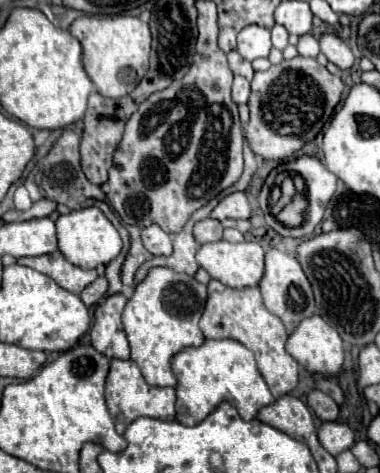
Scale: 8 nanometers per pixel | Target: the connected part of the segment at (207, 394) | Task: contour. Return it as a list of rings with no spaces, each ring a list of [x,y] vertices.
[[[234,339],[204,341],[200,347],[186,347],[186,349],[182,349],[180,353],[176,353],[172,357],[172,373],[178,379],[178,385],[176,385],[176,397],[178,397],[176,399],[176,419],[180,423],[184,423],[184,425],[200,423],[222,401],[232,403],[238,409],[238,413],[240,413],[240,417],[244,421],[252,421],[262,407],[266,407],[266,405],[270,405],[274,401],[268,385],[264,383],[264,379],[262,379],[262,375],[260,375],[260,371],[256,367],[254,353],[250,349],[246,349],[242,343],[234,341]]]

